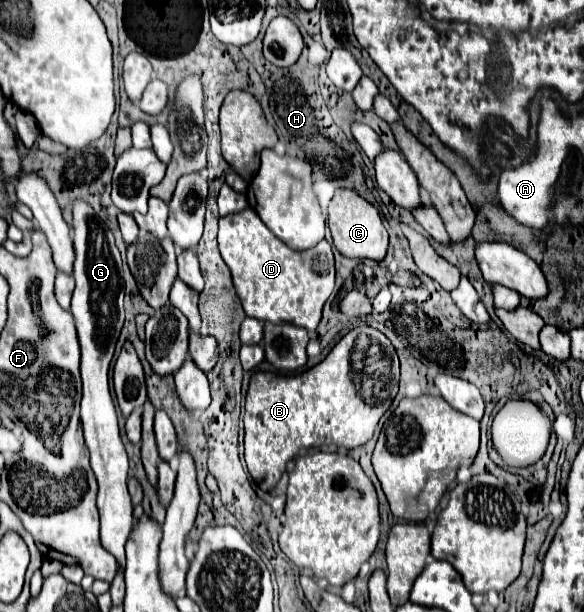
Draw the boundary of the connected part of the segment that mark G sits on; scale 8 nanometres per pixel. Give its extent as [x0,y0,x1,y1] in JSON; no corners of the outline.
[72,201,136,569]

